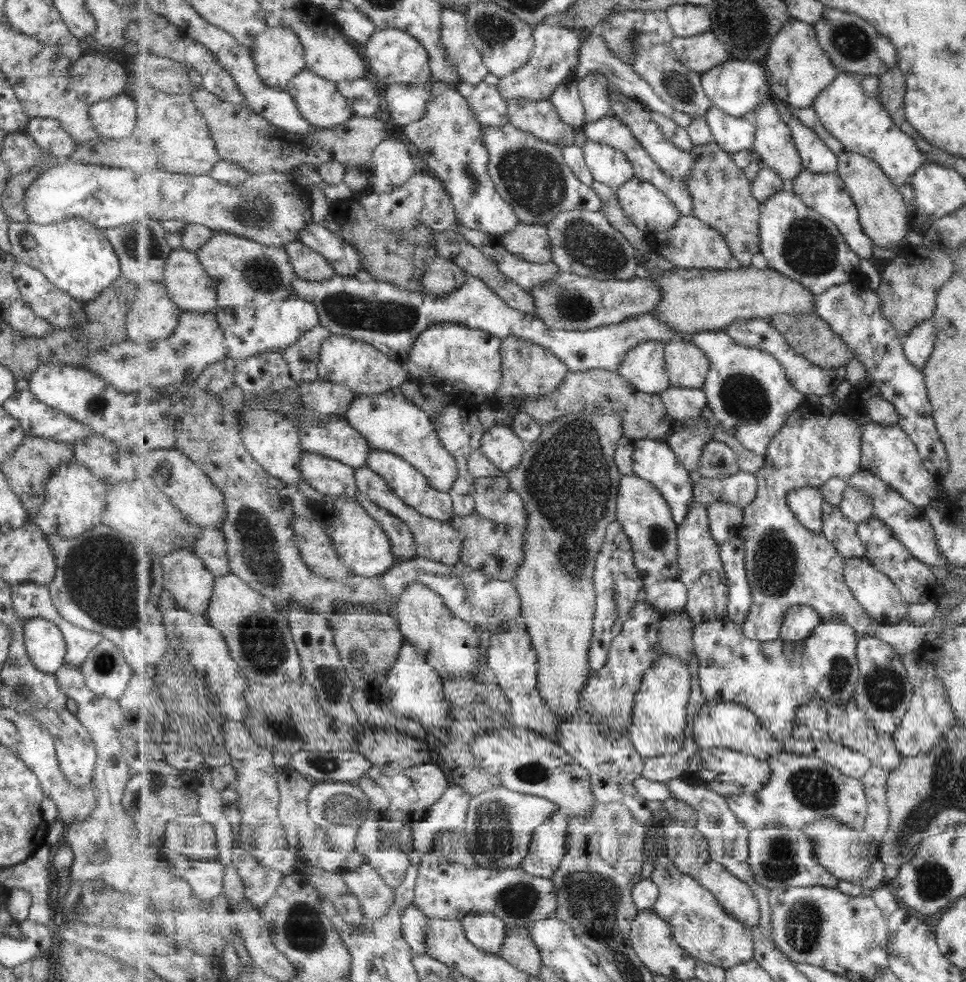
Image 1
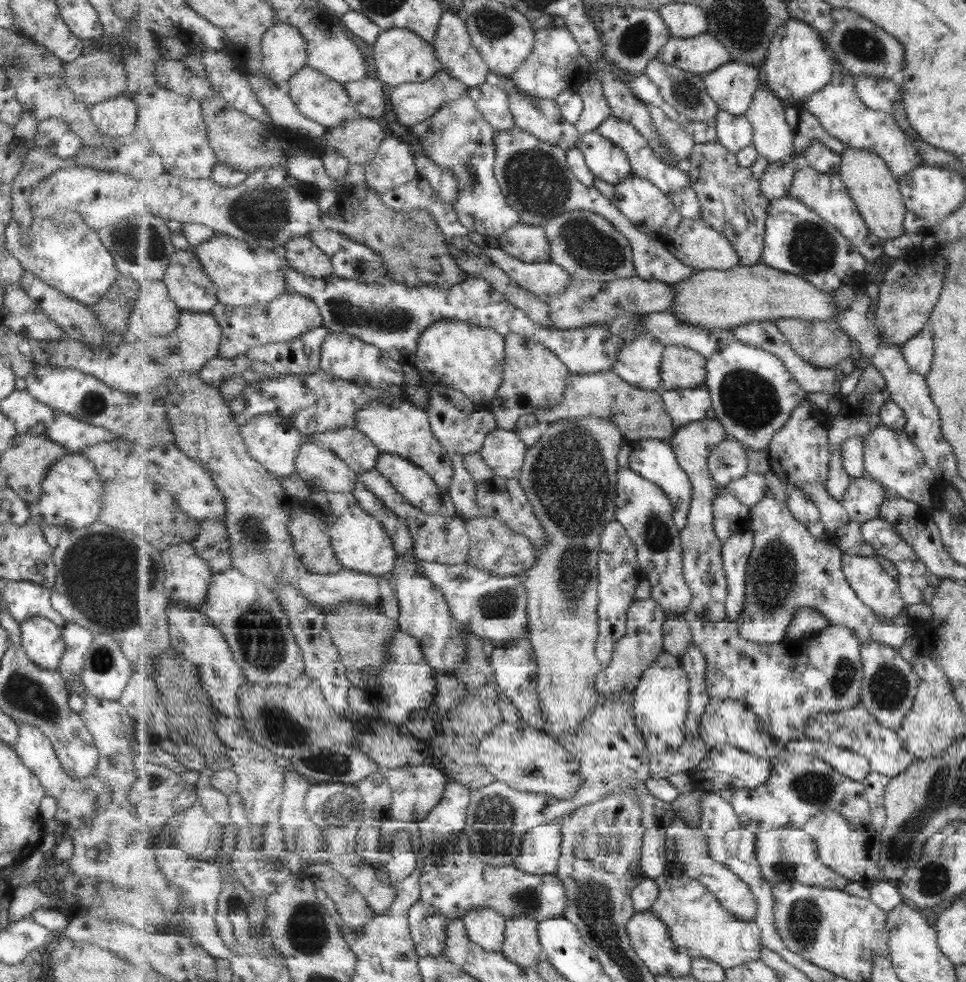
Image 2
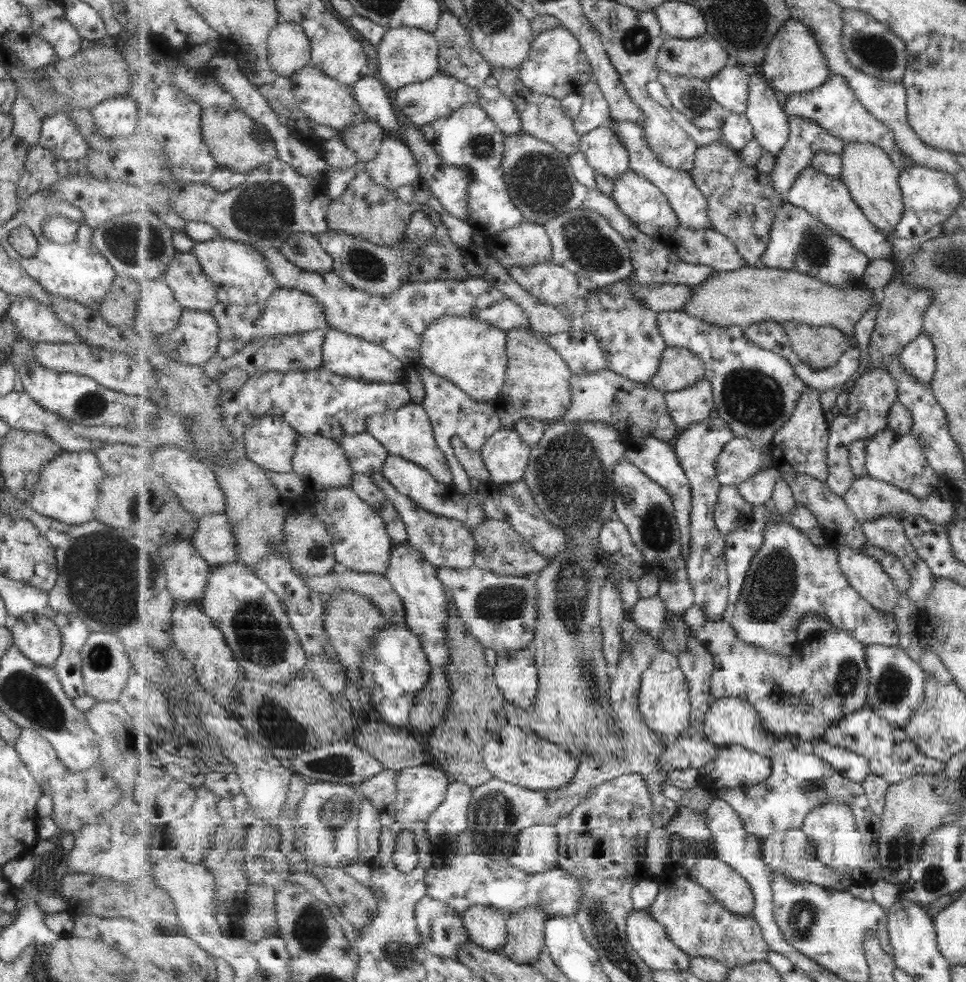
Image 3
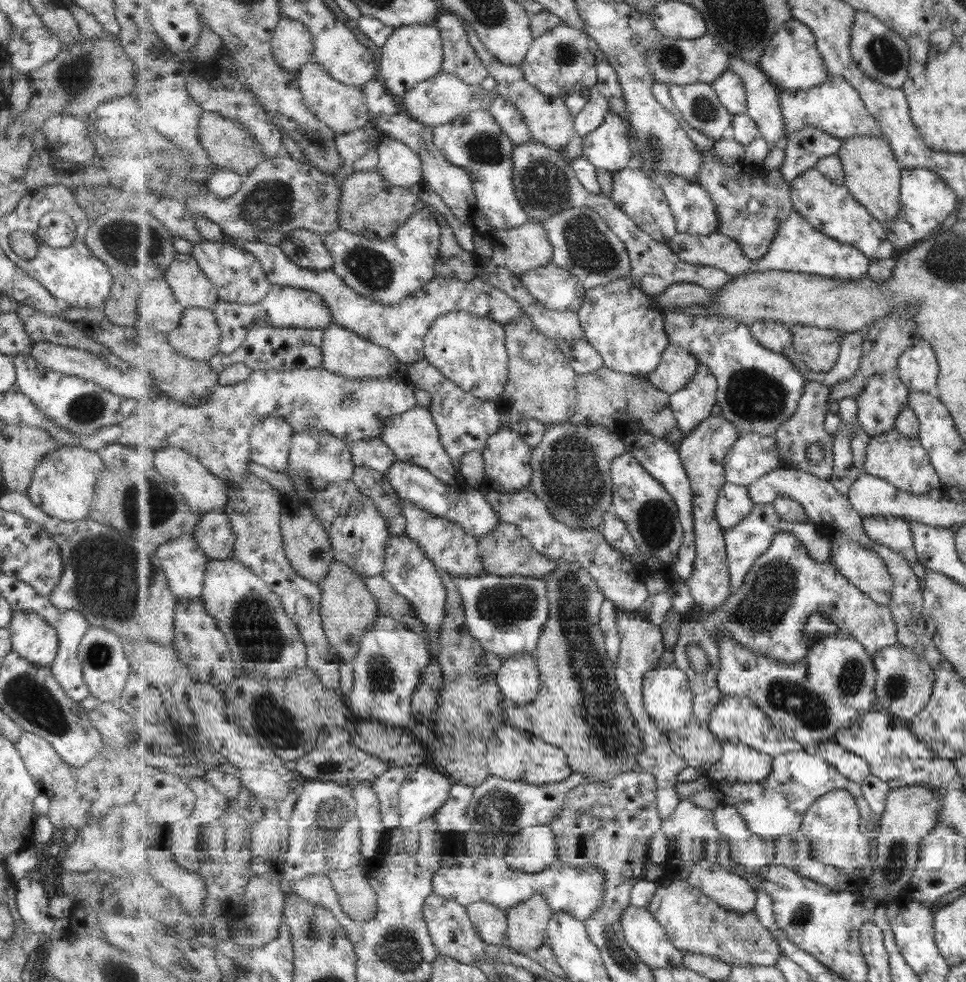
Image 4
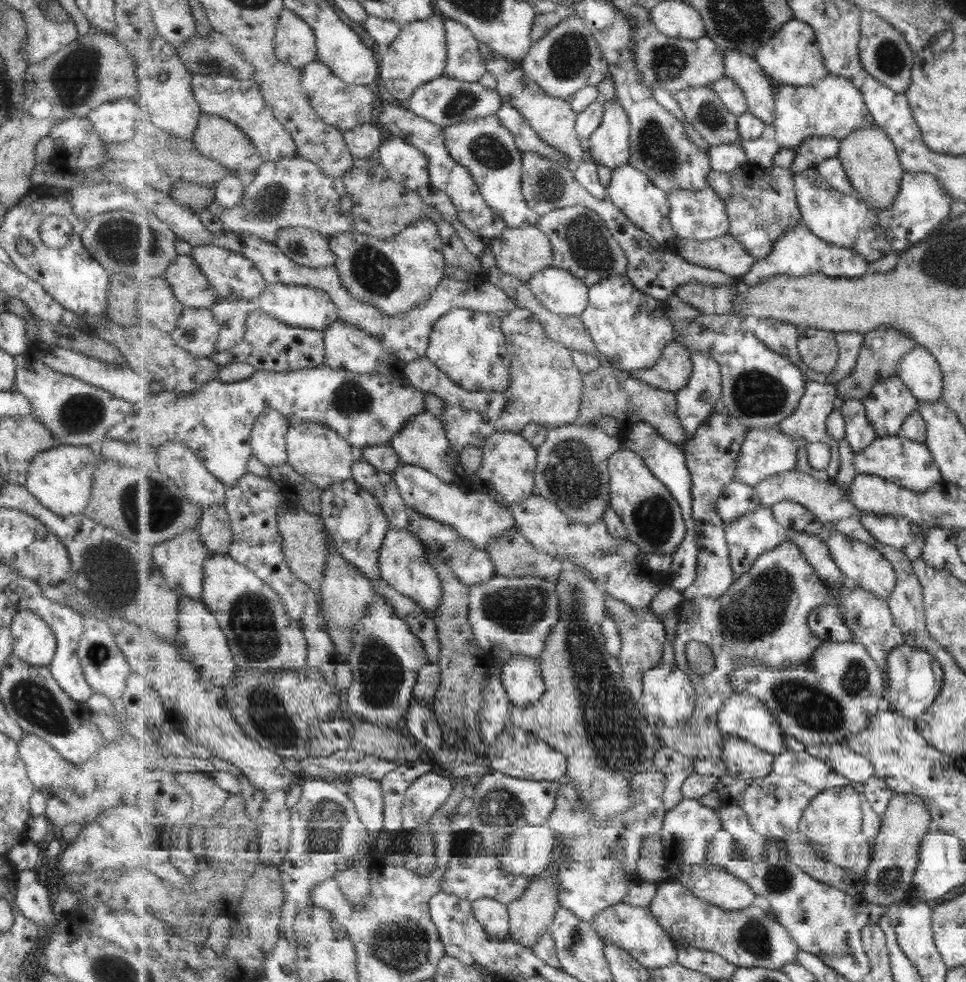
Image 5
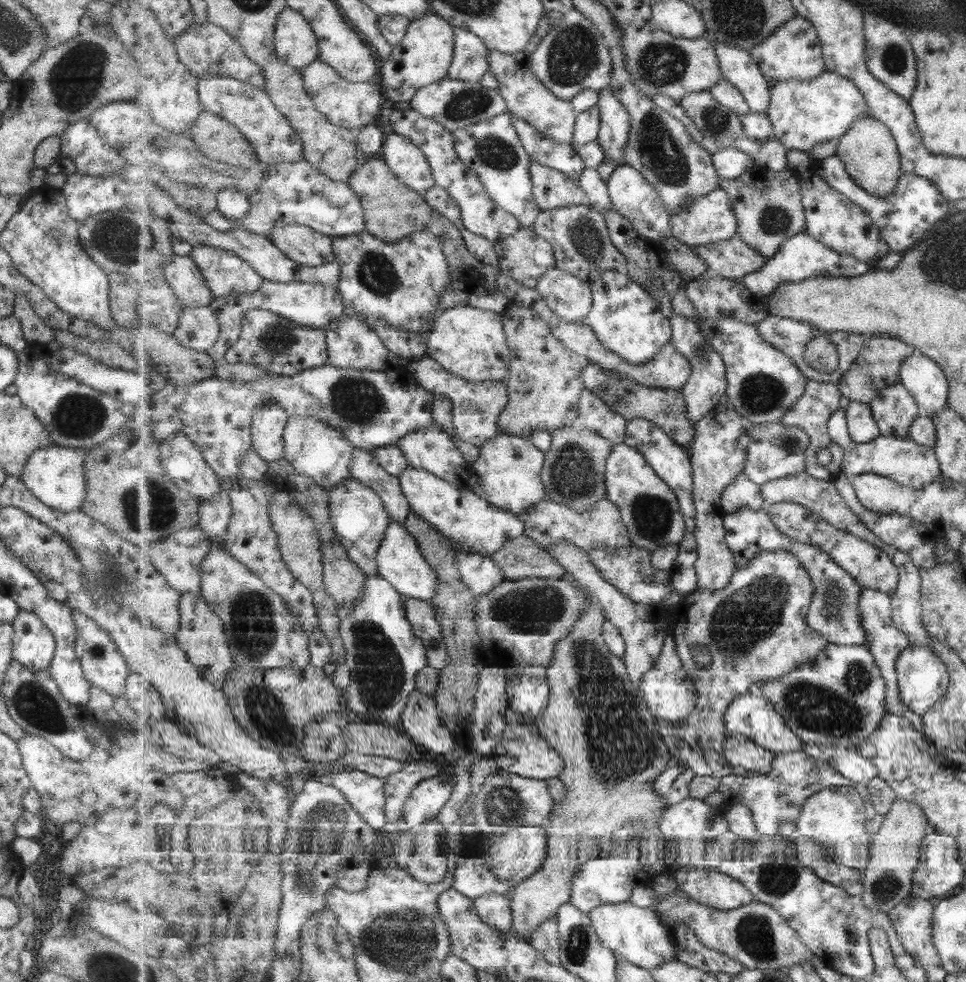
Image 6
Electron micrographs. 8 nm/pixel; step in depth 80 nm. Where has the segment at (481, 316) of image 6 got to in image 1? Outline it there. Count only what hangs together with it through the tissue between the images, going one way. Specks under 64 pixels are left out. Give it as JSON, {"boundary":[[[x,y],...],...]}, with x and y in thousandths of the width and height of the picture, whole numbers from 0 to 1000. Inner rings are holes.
{"boundary":[[[449,329],[432,345],[423,367],[419,370],[424,385],[438,391],[451,392],[461,400],[475,401],[486,411],[496,413],[510,409],[522,390],[520,379],[521,346],[506,338],[471,329]]]}

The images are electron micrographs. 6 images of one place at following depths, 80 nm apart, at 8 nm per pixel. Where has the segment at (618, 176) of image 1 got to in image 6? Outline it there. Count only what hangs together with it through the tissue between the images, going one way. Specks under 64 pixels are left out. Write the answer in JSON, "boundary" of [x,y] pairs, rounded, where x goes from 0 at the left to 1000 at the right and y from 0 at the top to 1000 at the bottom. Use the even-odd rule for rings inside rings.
{"boundary":[[[633,90],[621,93],[618,106],[623,120],[620,147],[626,154],[627,163],[634,163],[640,169],[645,168],[654,126],[650,110],[635,96]]]}

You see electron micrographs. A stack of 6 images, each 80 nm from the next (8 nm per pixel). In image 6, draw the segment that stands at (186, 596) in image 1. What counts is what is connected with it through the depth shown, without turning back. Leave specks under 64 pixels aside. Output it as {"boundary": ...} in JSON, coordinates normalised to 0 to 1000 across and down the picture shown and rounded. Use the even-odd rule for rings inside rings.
{"boundary":[[[206,533],[198,538],[190,538],[180,542],[169,551],[163,551],[154,556],[158,574],[171,587],[174,594],[186,604],[209,605],[209,576],[216,563],[219,562],[222,553],[214,542],[206,537]]]}

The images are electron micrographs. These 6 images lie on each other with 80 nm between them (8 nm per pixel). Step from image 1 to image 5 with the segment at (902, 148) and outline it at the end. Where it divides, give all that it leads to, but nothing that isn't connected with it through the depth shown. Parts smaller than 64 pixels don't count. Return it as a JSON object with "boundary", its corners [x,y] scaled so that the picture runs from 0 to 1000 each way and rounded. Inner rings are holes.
{"boundary":[[[857,74],[843,87],[808,88],[803,95],[801,141],[808,150],[827,150],[833,142],[844,138],[861,138],[872,144],[892,130],[906,127],[903,114],[895,106],[894,95],[883,82]]]}

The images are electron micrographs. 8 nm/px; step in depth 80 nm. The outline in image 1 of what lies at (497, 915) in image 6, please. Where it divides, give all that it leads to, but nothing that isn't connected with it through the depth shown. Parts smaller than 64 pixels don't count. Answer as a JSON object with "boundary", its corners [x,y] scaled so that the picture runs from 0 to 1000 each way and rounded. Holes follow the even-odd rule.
{"boundary":[[[509,930],[486,931],[478,935],[484,956],[494,965],[514,973],[519,969],[523,957],[524,939]]]}

